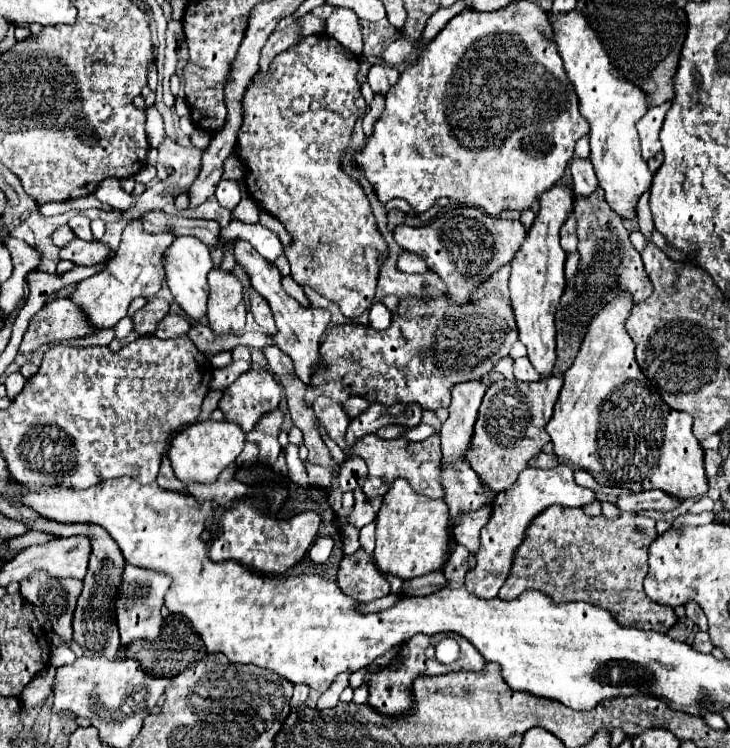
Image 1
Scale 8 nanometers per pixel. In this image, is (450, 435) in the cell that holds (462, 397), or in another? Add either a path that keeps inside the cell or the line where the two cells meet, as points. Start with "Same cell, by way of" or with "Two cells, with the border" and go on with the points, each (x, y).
Same cell, by way of (455, 416)

